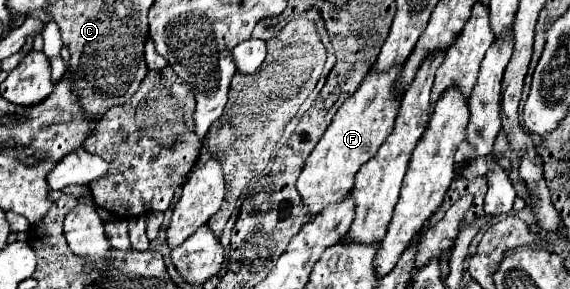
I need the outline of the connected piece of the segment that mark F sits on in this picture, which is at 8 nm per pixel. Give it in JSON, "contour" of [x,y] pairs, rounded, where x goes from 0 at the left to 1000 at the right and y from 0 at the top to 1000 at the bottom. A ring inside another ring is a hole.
{"contour":[[[696,225],[679,253],[647,246],[630,308],[595,370],[595,384],[584,405],[584,426],[577,433],[577,446],[542,536],[521,619],[521,661],[528,675],[535,744],[542,744],[546,758],[556,751],[574,709],[595,702],[612,682],[630,578],[644,564],[651,543],[658,543],[672,488],[686,467],[704,363],[704,343],[689,336],[686,308],[693,301],[704,239],[707,225]]]}

